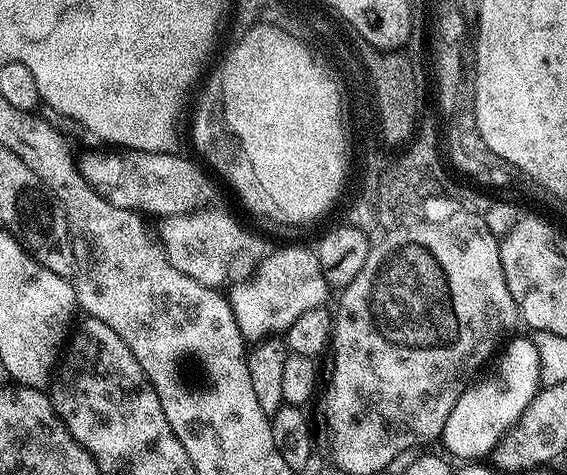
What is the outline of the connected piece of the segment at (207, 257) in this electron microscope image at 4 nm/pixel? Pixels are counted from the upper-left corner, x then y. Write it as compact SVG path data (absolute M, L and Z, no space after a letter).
M208 211L163 217L159 221L158 238L164 245L168 261L182 270L182 274L202 282L207 288L224 290L248 280L269 256L270 246L258 233L243 228L234 217L224 212Z

